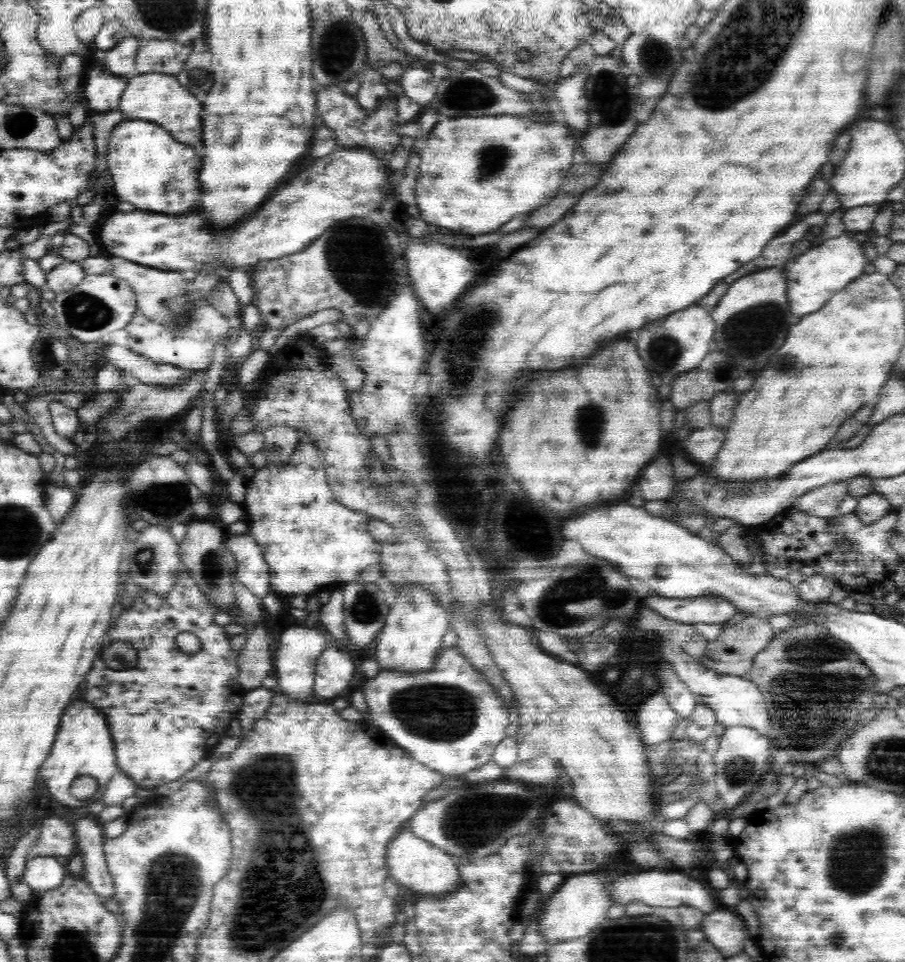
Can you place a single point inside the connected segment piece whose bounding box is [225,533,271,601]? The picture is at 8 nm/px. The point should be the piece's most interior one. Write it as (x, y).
(253, 572)

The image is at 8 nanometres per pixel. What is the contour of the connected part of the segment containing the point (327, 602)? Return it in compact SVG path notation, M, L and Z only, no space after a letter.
M332 587L324 592L324 597L319 620L332 636L342 640L346 636L343 592L340 587Z

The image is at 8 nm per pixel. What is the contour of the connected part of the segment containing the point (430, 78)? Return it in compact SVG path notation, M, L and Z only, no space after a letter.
M413 64L404 69L399 81L394 81L402 86L408 98L421 105L432 102L436 96L436 86L439 85L438 78L435 78L427 67L421 67L419 64Z

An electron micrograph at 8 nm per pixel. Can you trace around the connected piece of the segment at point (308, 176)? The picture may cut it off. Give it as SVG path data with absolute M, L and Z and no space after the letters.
M368 147L337 148L316 159L308 170L296 174L284 188L276 190L260 210L242 218L240 224L228 230L213 232L200 212L174 218L134 210L106 216L96 238L97 241L100 238L110 257L114 254L116 258L132 260L158 271L252 270L265 261L304 250L335 222L362 218L376 211L386 196L386 184L390 183L392 175L388 161L376 157Z

